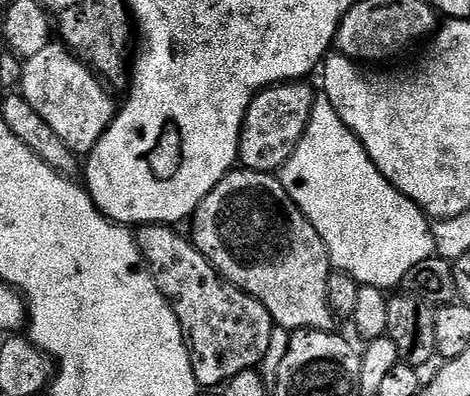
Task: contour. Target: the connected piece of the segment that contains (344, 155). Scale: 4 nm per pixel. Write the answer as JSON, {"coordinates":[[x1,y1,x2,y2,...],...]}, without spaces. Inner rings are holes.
{"coordinates":[[323,97,317,98,314,109,310,115,310,121,306,125,306,133,302,133,302,141,298,141,298,149,286,161,286,165,278,172,280,184,290,193,294,205,302,209,302,213,318,229,318,237,328,250,328,262,333,268,350,277,361,287,388,287,399,288,403,284,406,273,414,269,422,261,433,258,436,255,434,237,429,216,425,215,417,203,410,201,370,161,370,153,358,141,358,137,338,117,334,105]]}

